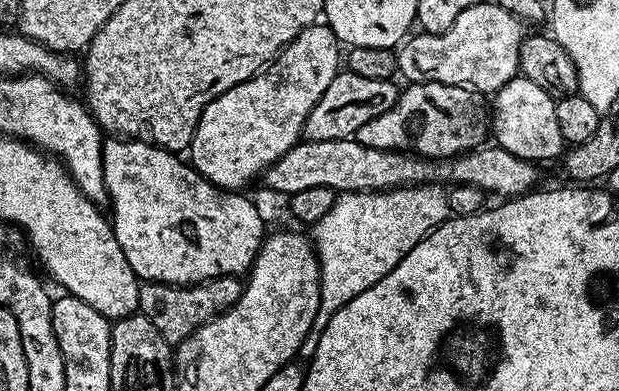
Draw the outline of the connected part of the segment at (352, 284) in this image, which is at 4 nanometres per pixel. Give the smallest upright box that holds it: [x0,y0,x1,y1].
[299,184,451,359]

